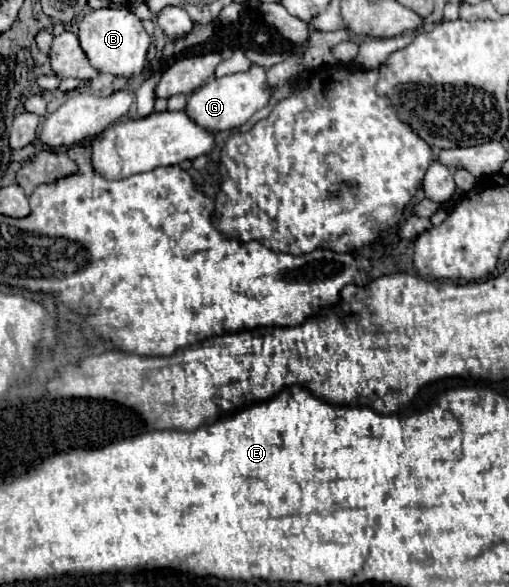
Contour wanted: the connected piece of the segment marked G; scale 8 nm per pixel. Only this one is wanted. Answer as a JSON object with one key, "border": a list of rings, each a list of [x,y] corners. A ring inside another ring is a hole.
{"border":[[[253,66],[249,72],[213,78],[211,82],[203,84],[199,90],[195,90],[187,98],[185,114],[201,128],[217,134],[223,130],[227,132],[227,130],[243,126],[253,116],[253,112],[257,112],[269,102],[269,98],[271,98],[271,92],[265,86],[265,68]]]}

